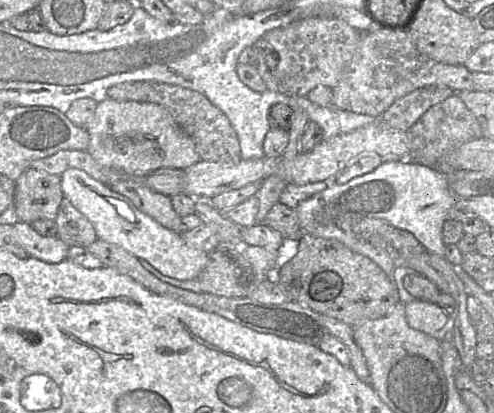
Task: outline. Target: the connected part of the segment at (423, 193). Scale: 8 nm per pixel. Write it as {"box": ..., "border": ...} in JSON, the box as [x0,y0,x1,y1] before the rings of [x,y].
{"box":[296,159,456,276],"border":[[[408,159],[383,162],[374,170],[356,176],[345,183],[330,183],[324,190],[301,201],[296,208],[300,228],[302,233],[340,241],[354,252],[370,258],[390,276],[395,268],[390,251],[376,248],[362,235],[356,233],[356,225],[366,218],[384,220],[401,230],[408,231],[424,245],[429,253],[445,257],[447,245],[443,242],[442,229],[449,209],[456,202],[450,189],[450,173]]]}

